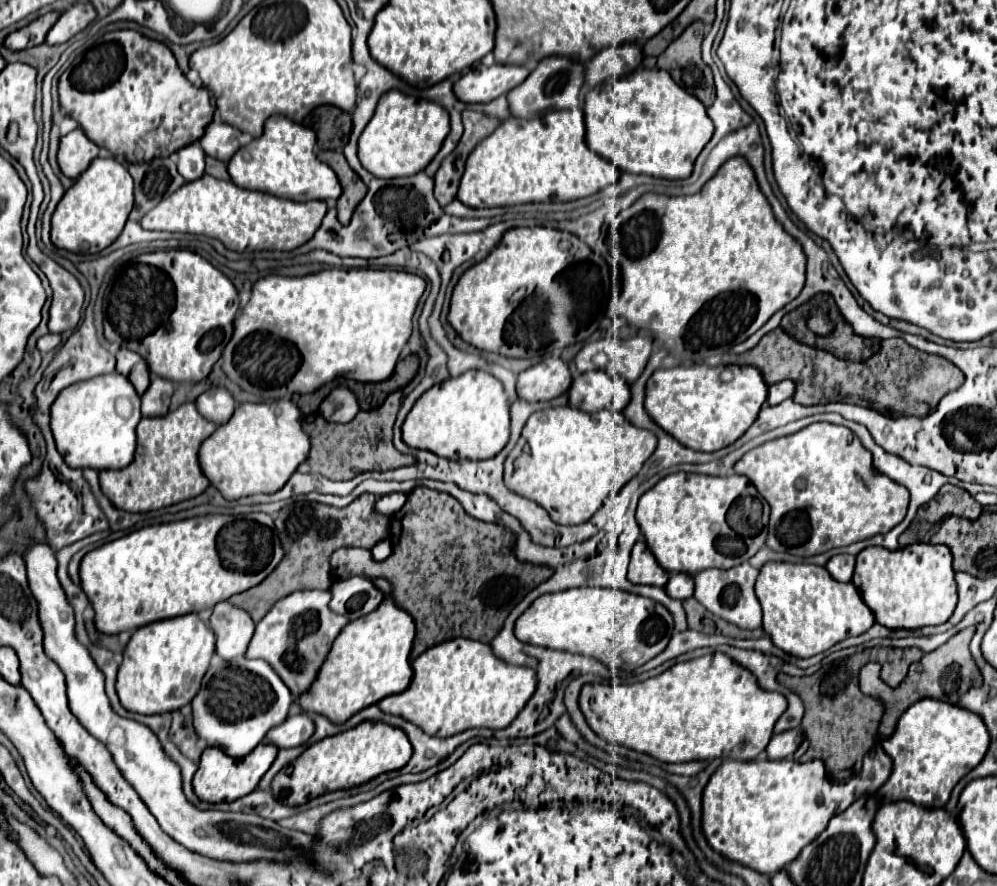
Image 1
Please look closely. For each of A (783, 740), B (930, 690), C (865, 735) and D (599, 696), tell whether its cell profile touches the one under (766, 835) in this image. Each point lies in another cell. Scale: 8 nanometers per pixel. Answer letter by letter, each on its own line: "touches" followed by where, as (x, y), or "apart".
A: touches (777, 759)
B: apart
C: touches (823, 763)
D: touches (741, 759)

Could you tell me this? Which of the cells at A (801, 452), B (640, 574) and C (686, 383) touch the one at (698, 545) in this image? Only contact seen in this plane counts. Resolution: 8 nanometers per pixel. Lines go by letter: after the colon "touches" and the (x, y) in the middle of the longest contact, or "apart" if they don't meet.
A: touches (749, 480)
B: touches (655, 557)
C: apart

